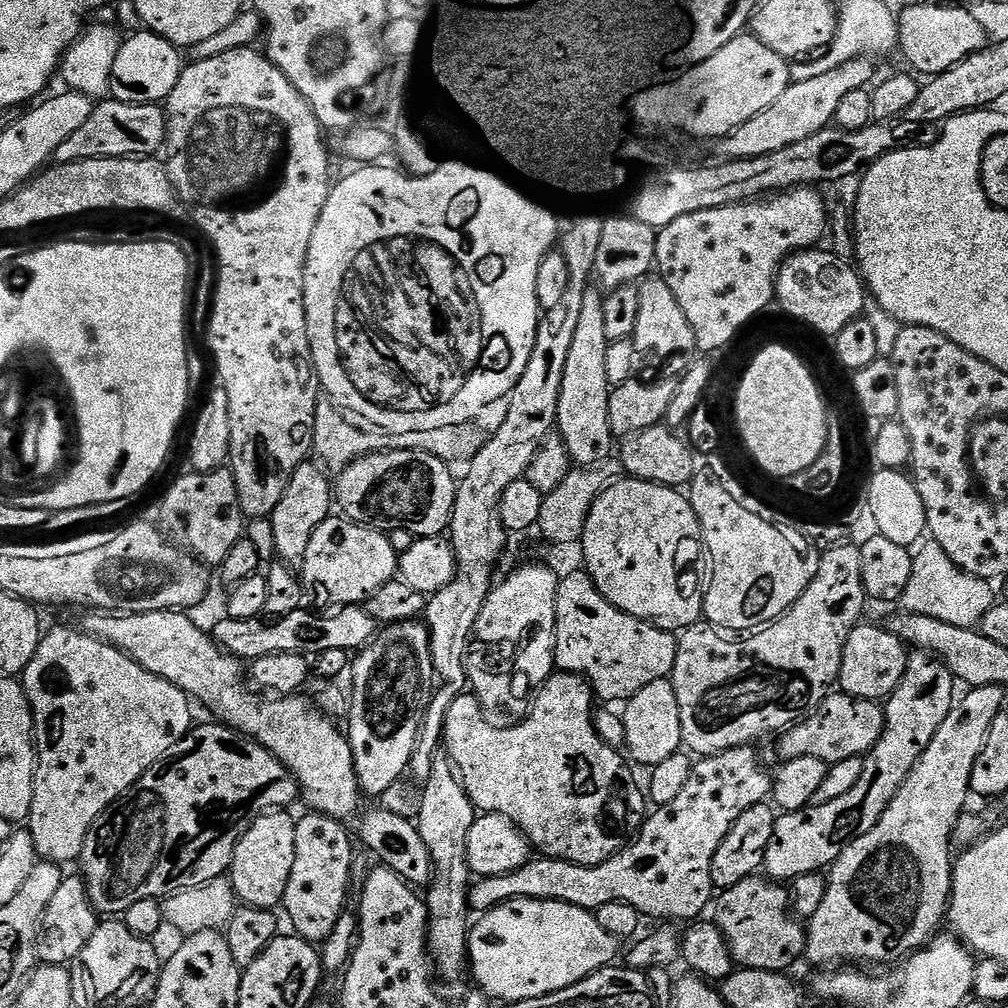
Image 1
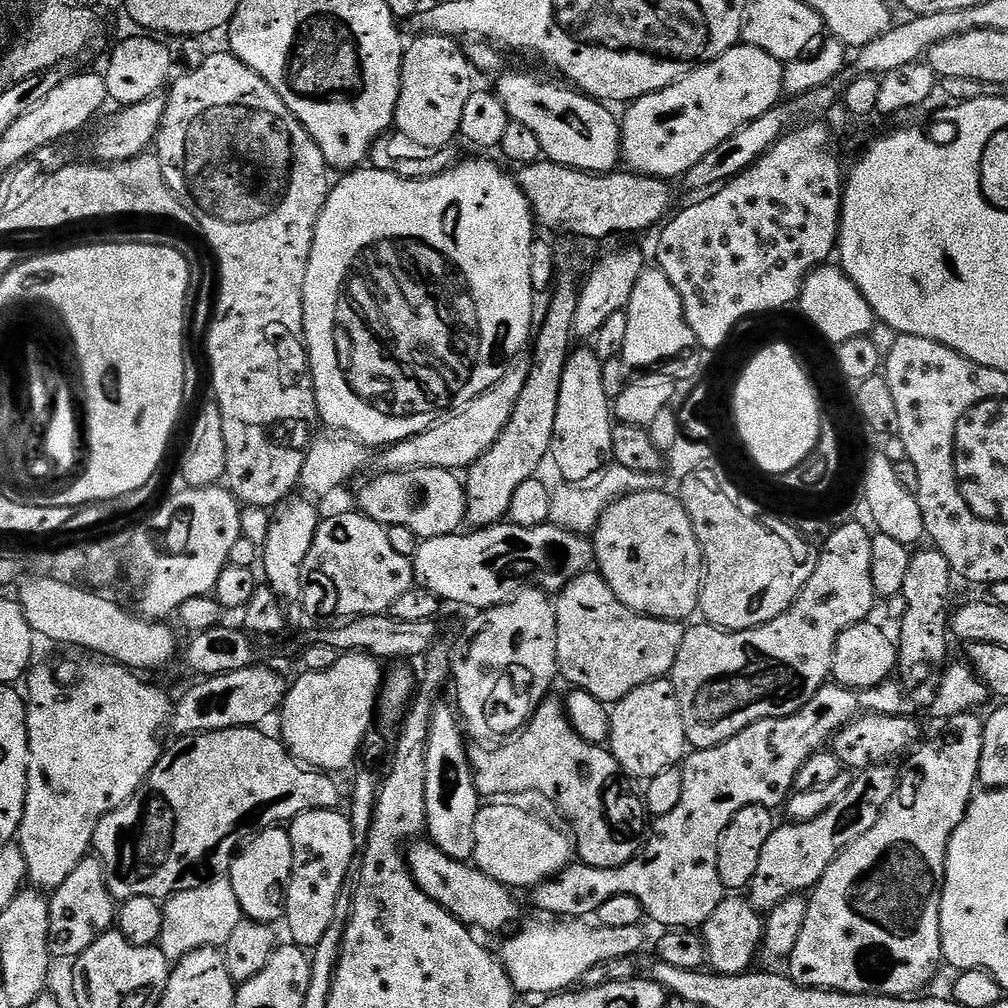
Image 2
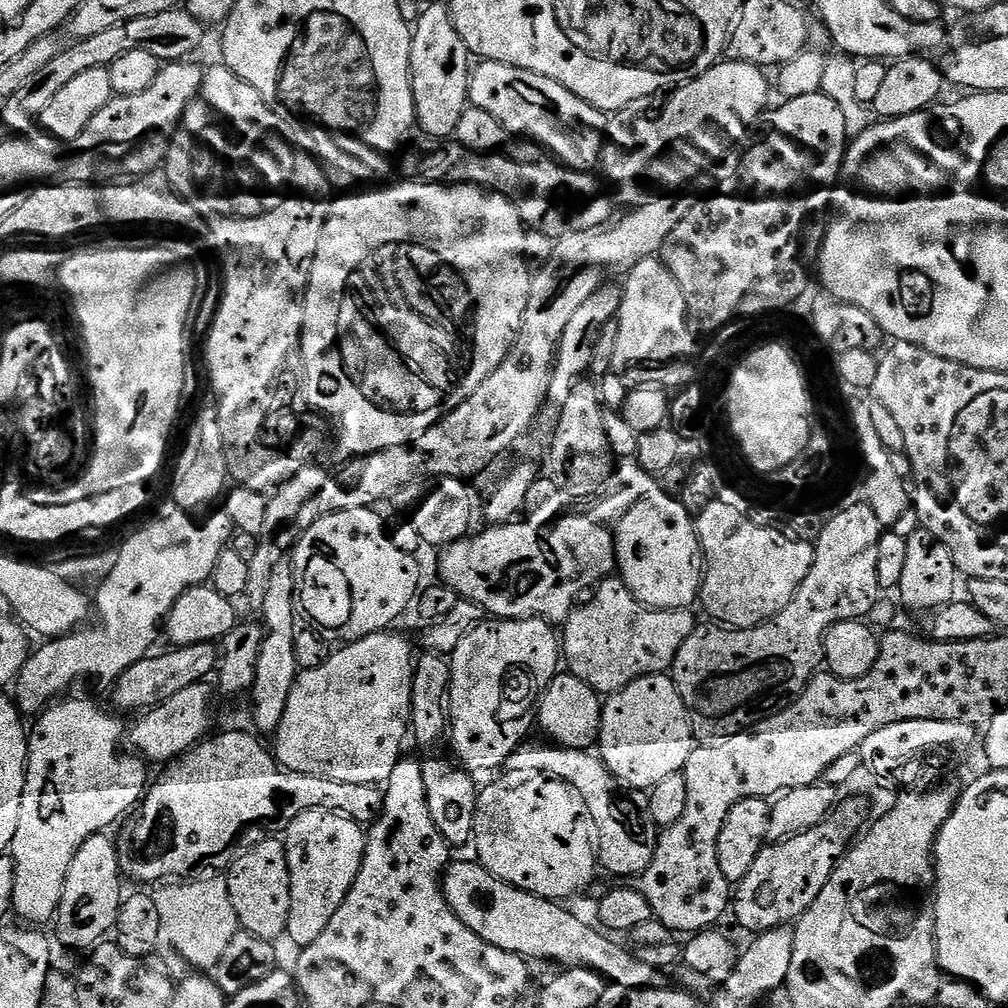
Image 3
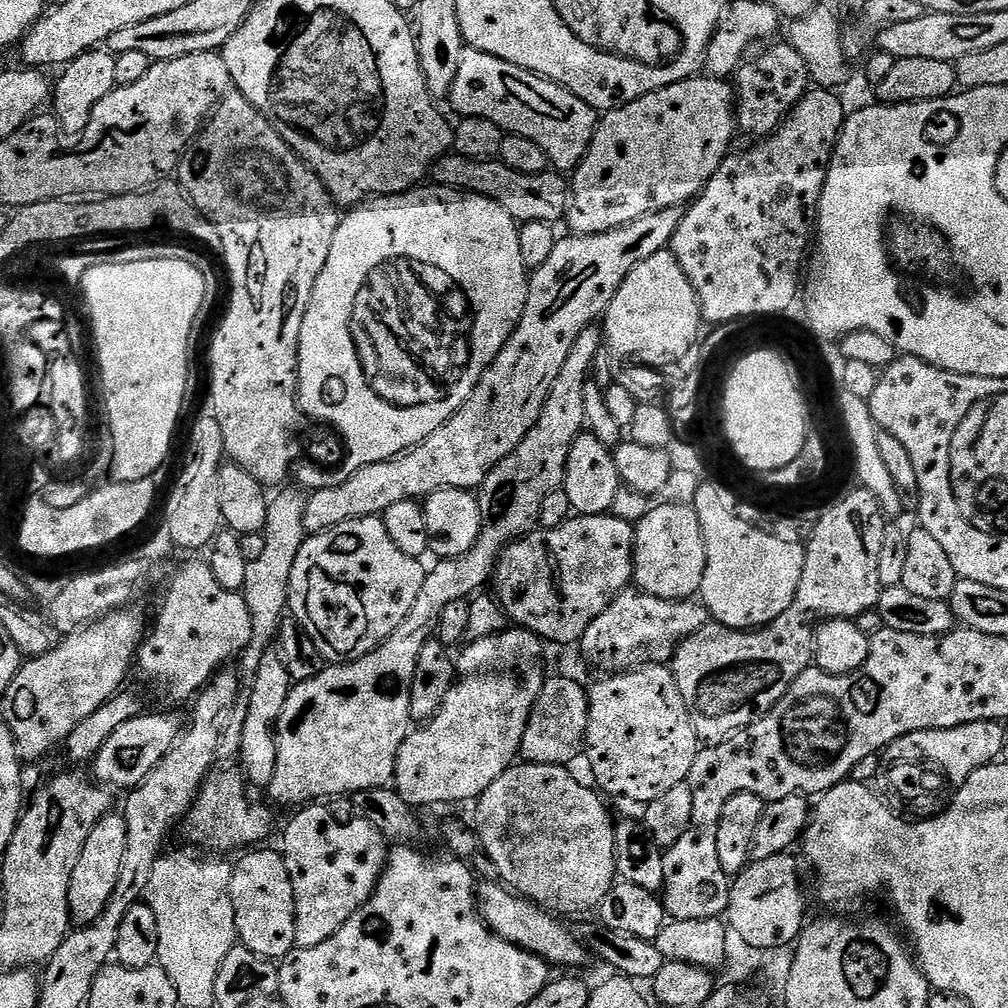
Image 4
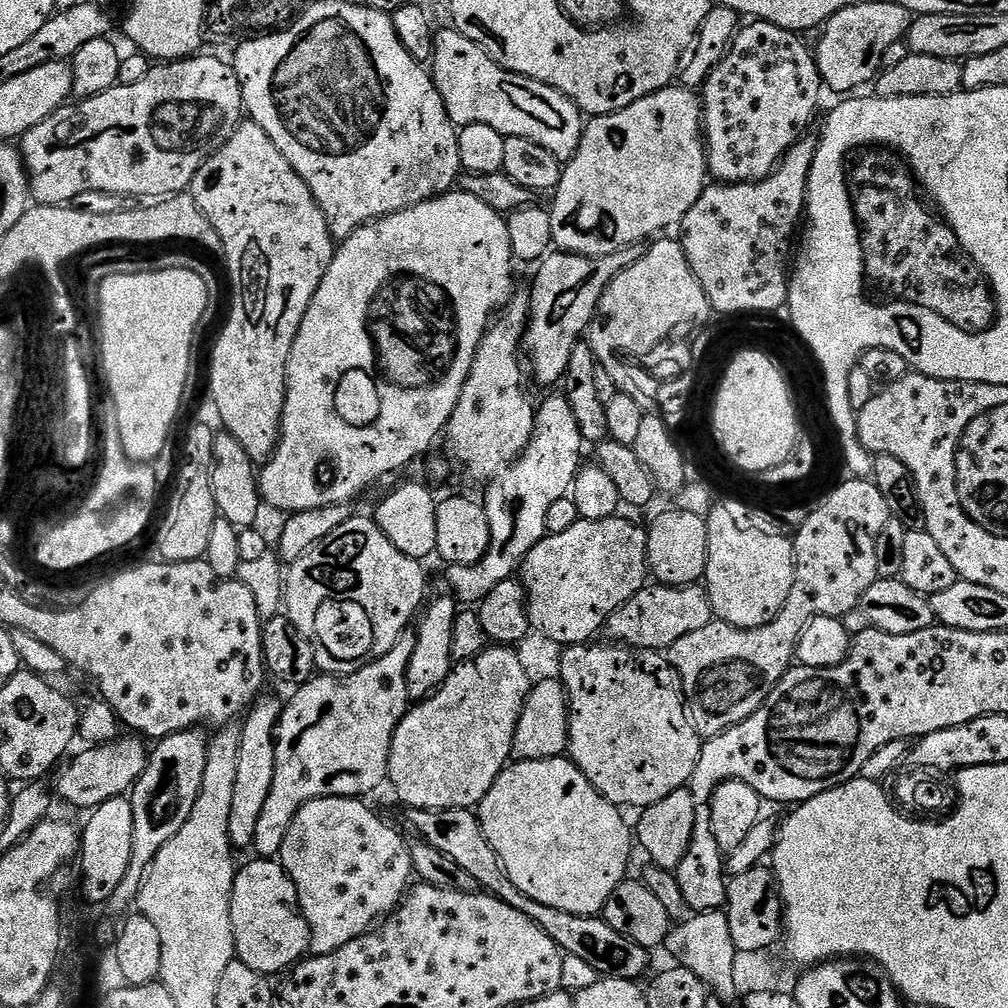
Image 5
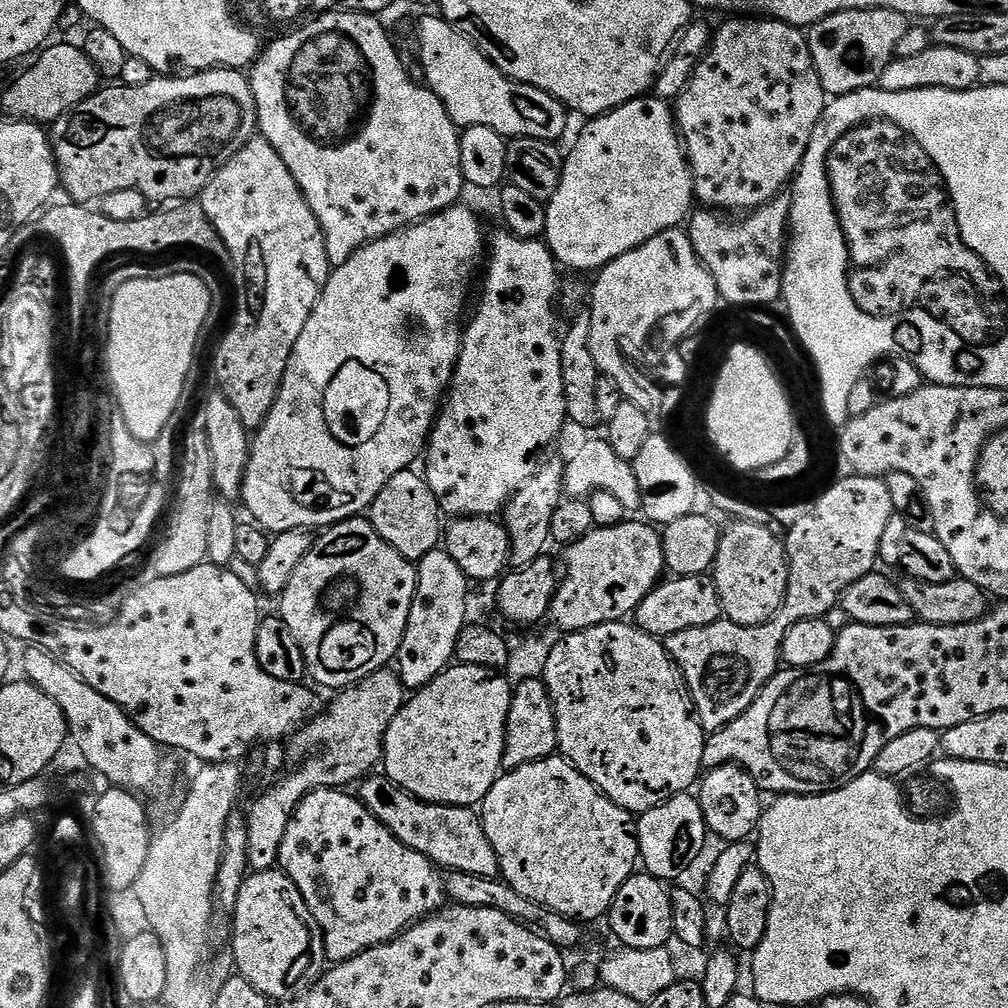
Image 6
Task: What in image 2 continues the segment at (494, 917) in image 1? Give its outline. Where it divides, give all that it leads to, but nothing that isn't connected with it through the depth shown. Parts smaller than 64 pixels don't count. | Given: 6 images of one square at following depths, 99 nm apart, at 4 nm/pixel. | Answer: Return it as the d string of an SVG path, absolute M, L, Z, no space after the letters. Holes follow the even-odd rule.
M544 922L548 924L536 924L533 928L524 928L513 940L504 944L504 949L498 952L498 959L508 972L512 980L512 987L517 993L533 992L536 998L547 998L553 994L559 994L573 986L579 985L590 969L599 964L611 964L621 958L632 958L637 954L640 943L644 940L643 927L640 926L614 926L602 928L593 926L588 922Z

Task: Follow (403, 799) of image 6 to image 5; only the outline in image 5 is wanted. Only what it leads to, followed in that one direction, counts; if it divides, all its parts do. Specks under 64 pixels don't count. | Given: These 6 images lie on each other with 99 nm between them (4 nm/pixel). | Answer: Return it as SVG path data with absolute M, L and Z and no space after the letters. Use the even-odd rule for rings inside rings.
M447 808L447 809L409 809L407 811L408 820L411 826L417 831L415 832L421 839L430 842L435 849L441 850L447 857L453 858L454 862L461 866L462 870L466 870L468 874L476 882L478 882L483 891L498 897L498 899L506 902L512 909L518 910L520 913L526 914L528 918L534 921L543 930L545 934L557 945L562 952L569 957L574 956L576 959L588 964L592 969L598 971L603 977L620 977L623 980L639 981L649 964L651 951L647 948L639 946L638 943L630 941L624 935L614 930L603 917L580 916L567 914L562 910L554 907L542 906L540 902L528 898L522 894L520 890L509 880L509 876L505 874L504 868L501 866L500 859L494 852L493 847L486 841L486 836L482 834L479 817L471 810L464 808Z

